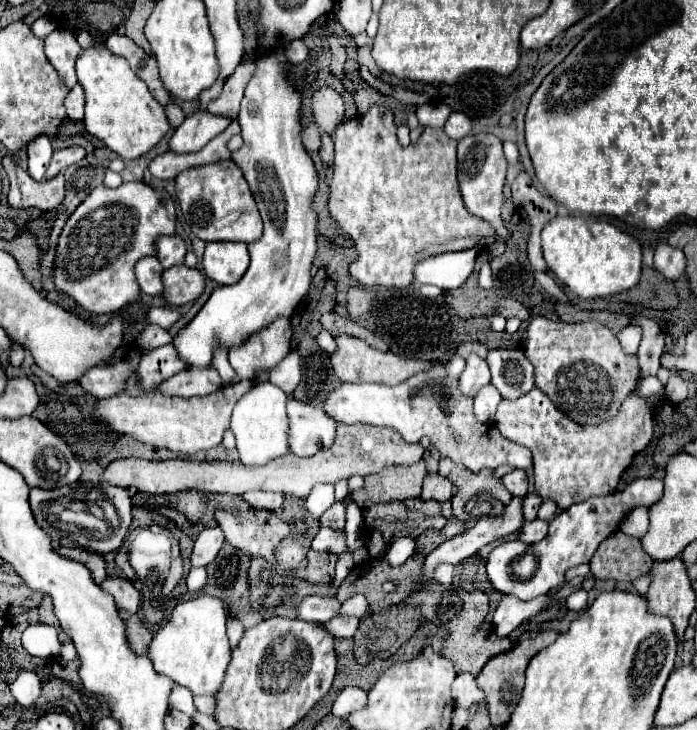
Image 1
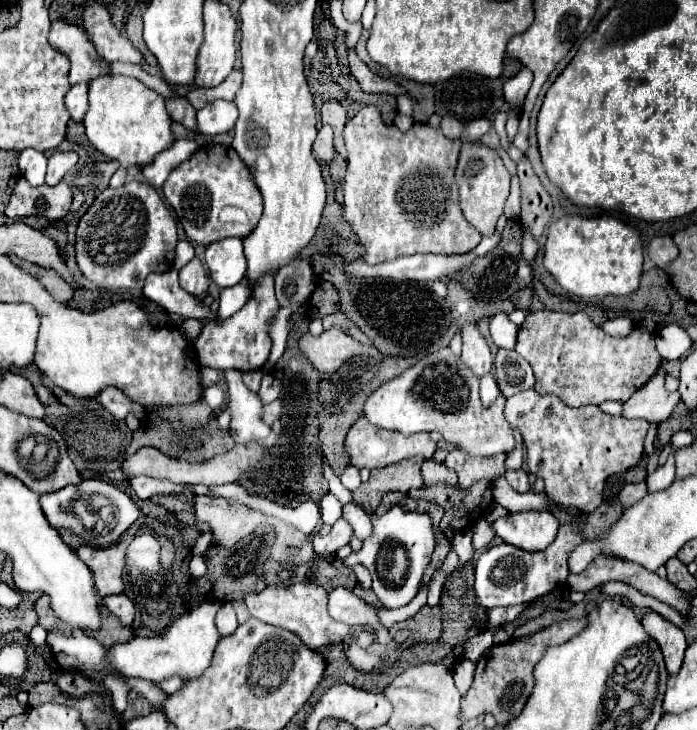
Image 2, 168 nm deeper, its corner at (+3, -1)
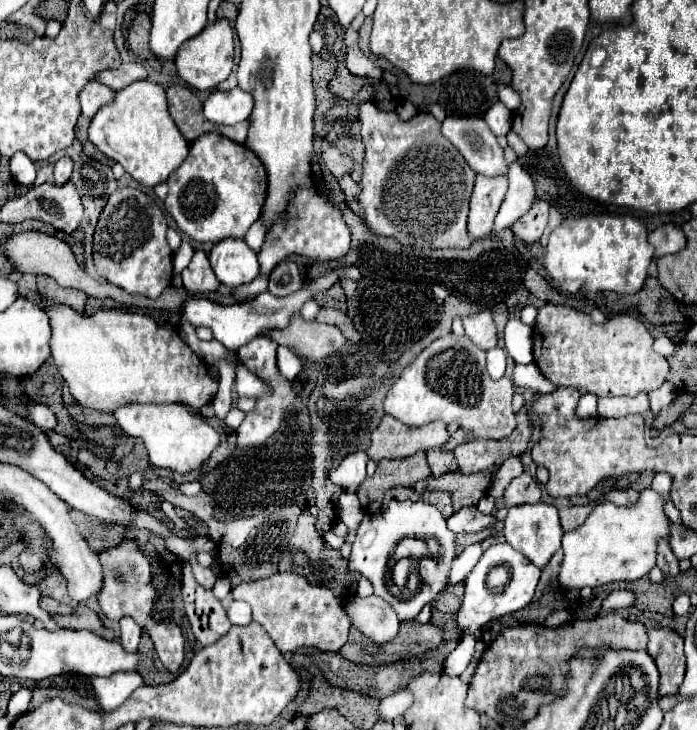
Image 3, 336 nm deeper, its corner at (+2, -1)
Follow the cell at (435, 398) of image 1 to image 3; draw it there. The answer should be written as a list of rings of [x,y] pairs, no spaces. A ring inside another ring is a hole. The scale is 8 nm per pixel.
[[[450,332],[426,346],[414,362],[404,368],[384,400],[384,410],[408,426],[422,426],[436,420],[456,422],[474,438],[500,440],[516,428],[512,396],[512,378],[502,376],[500,380],[492,380],[486,372],[486,352],[476,348],[468,336]]]

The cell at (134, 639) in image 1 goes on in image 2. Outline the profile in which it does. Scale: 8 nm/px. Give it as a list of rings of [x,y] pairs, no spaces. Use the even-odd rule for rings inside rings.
[[[101,606],[101,616],[103,616],[103,626],[101,632],[95,632],[93,636],[105,646],[111,648],[111,644],[121,644],[133,638],[133,628],[119,624],[119,618],[113,614],[107,614],[107,608]]]

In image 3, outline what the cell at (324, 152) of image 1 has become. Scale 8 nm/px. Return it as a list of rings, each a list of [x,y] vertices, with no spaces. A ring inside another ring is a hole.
[[[348,174],[348,176],[344,176],[344,178],[340,178],[338,182],[340,182],[340,188],[342,188],[342,190],[344,190],[344,194],[346,194],[346,204],[350,206],[350,210],[354,210],[358,216],[364,216],[362,208],[358,206],[360,186],[352,180],[352,176],[350,176],[350,174]]]

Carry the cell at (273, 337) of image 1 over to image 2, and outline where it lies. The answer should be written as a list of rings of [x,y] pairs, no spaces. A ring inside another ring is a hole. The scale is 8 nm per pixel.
[[[267,276],[253,292],[253,296],[247,300],[247,304],[235,312],[231,318],[223,322],[209,322],[199,338],[195,340],[195,352],[197,360],[203,366],[209,368],[233,368],[233,370],[259,370],[271,352],[271,336],[269,328],[279,312],[279,302],[273,292],[273,278]]]

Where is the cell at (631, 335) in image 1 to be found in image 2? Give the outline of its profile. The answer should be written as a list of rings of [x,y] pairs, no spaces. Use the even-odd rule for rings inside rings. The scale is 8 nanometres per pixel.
[[[613,318],[613,320],[607,320],[603,324],[603,330],[611,336],[619,336],[619,338],[625,338],[629,336],[633,330],[635,330],[635,324],[631,318]]]

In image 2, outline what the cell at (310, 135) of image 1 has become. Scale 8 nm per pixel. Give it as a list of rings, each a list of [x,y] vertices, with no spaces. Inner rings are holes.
[[[327,124],[321,126],[321,130],[317,132],[317,138],[313,142],[313,152],[321,162],[329,162],[333,158],[335,148],[333,148],[333,130],[331,130],[331,126],[327,126]]]

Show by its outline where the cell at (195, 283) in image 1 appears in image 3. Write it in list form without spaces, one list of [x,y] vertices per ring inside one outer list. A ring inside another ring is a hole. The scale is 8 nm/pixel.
[[[200,250],[194,252],[192,262],[182,272],[182,280],[184,280],[184,288],[190,292],[214,292],[220,286],[216,274],[208,262],[208,256]]]

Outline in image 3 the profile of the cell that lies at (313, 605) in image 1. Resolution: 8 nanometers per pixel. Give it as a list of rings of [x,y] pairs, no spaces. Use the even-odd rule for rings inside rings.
[[[370,596],[364,600],[354,598],[344,606],[344,610],[352,624],[374,644],[386,644],[398,634],[400,620],[394,608],[380,596]]]

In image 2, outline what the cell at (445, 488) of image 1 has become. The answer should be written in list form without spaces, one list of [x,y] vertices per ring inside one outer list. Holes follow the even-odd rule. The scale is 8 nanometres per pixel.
[[[425,460],[421,466],[421,476],[425,486],[457,486],[457,476],[453,470],[437,464],[435,460]]]

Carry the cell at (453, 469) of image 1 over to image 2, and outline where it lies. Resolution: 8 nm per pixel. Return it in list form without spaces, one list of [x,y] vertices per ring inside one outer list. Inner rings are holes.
[[[453,448],[445,458],[445,466],[457,472],[461,490],[469,490],[471,484],[479,480],[487,480],[493,484],[497,478],[501,478],[505,474],[505,464],[503,464],[505,458],[507,458],[505,454],[491,458],[477,458],[477,456],[467,456],[459,448]]]

